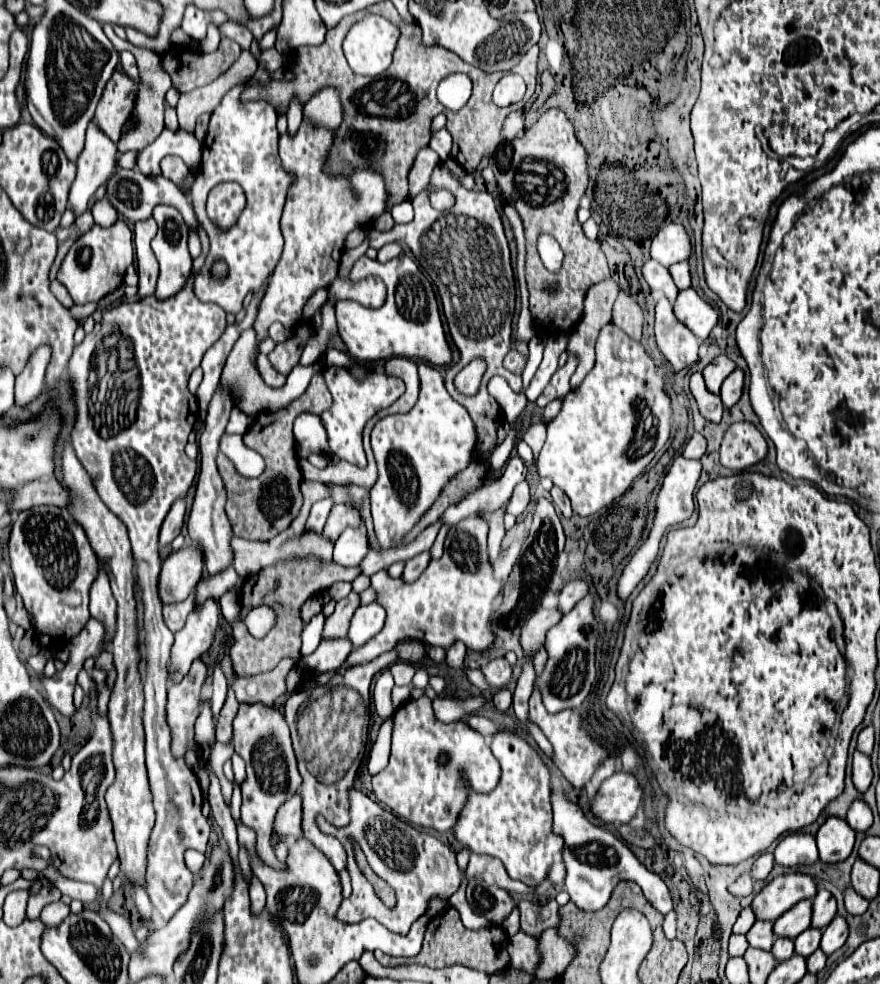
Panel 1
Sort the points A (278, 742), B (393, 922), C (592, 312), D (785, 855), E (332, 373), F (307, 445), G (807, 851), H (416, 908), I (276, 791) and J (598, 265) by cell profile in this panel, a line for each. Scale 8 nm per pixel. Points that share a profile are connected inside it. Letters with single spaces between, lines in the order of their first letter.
A I
B H
C
D G
E
F
J

